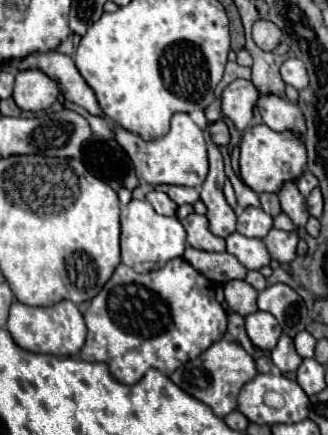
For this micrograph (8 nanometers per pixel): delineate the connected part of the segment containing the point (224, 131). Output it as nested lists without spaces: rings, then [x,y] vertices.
[[[217,121],[217,123],[213,123],[211,127],[207,125],[207,131],[211,131],[211,137],[213,137],[213,141],[215,141],[217,145],[227,145],[229,139],[231,139],[225,121]]]

